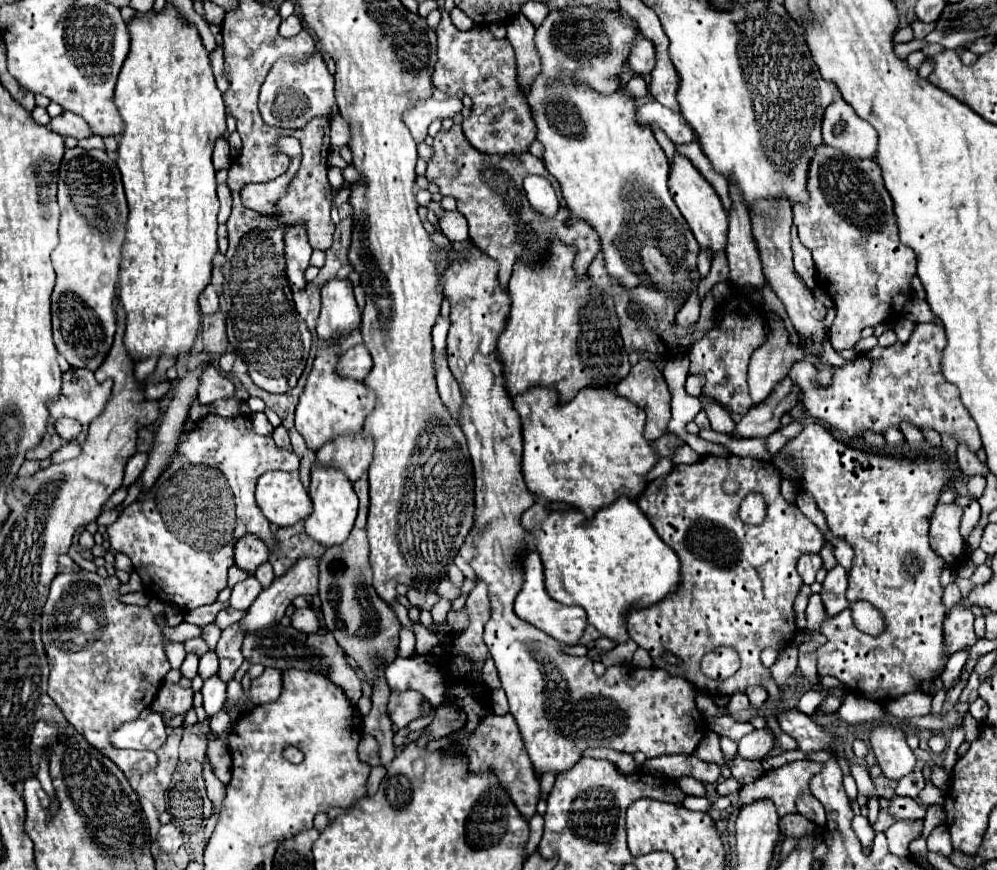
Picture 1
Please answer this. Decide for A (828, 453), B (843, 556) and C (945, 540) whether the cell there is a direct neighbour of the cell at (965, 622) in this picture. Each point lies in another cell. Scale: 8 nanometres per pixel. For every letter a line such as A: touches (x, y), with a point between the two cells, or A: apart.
A: touches (944, 635)
B: apart
C: apart

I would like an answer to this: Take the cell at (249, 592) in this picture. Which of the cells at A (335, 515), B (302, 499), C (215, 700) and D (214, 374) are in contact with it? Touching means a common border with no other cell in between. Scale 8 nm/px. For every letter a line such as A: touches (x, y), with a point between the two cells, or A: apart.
A: apart
B: apart
C: apart
D: apart

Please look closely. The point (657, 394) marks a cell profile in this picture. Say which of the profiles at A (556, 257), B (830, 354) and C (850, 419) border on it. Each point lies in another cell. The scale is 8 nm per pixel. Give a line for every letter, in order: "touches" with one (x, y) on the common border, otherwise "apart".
A: touches (625, 376)
B: apart
C: apart

